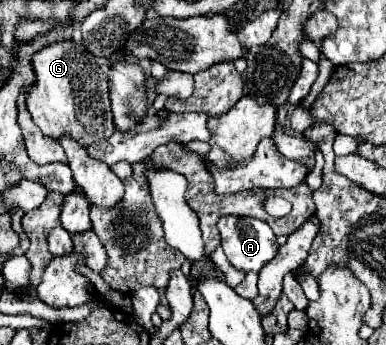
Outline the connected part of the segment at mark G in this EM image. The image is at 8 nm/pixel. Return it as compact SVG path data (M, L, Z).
M66 40L50 44L48 48L34 54L32 66L36 72L36 86L30 90L26 106L34 124L46 138L60 142L60 138L68 134L78 144L88 148L90 144L106 140L114 134L108 98L108 76L82 42Z

